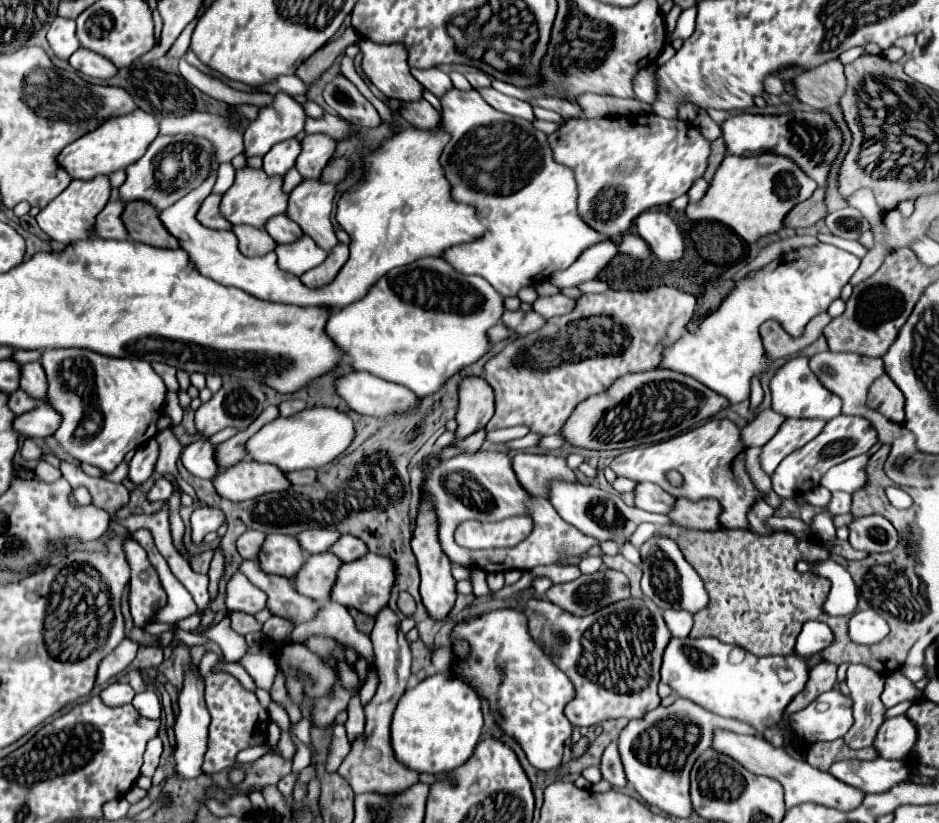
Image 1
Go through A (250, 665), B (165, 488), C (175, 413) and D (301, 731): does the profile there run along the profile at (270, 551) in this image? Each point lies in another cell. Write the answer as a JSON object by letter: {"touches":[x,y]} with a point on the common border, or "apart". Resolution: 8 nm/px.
{"A":"apart","B":"apart","C":"apart","D":"apart"}

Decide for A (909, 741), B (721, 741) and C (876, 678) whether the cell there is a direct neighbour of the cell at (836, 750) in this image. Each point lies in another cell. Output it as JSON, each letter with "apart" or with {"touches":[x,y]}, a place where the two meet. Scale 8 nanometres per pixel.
{"A":{"touches":[876,749]},"B":{"touches":[814,767]},"C":{"touches":[852,748]}}

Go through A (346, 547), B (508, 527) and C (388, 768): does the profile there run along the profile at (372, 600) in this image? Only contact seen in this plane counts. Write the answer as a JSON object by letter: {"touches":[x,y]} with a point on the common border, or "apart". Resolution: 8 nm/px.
{"A":{"touches":[357,558]},"B":"apart","C":{"touches":[380,610]}}

